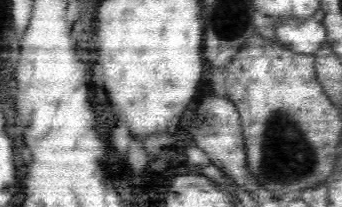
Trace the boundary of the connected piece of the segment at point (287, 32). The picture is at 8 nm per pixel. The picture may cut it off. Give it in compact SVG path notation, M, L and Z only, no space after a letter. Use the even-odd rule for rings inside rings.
M287 19L276 21L275 25L277 42L294 53L316 55L326 42L326 28L315 19Z

